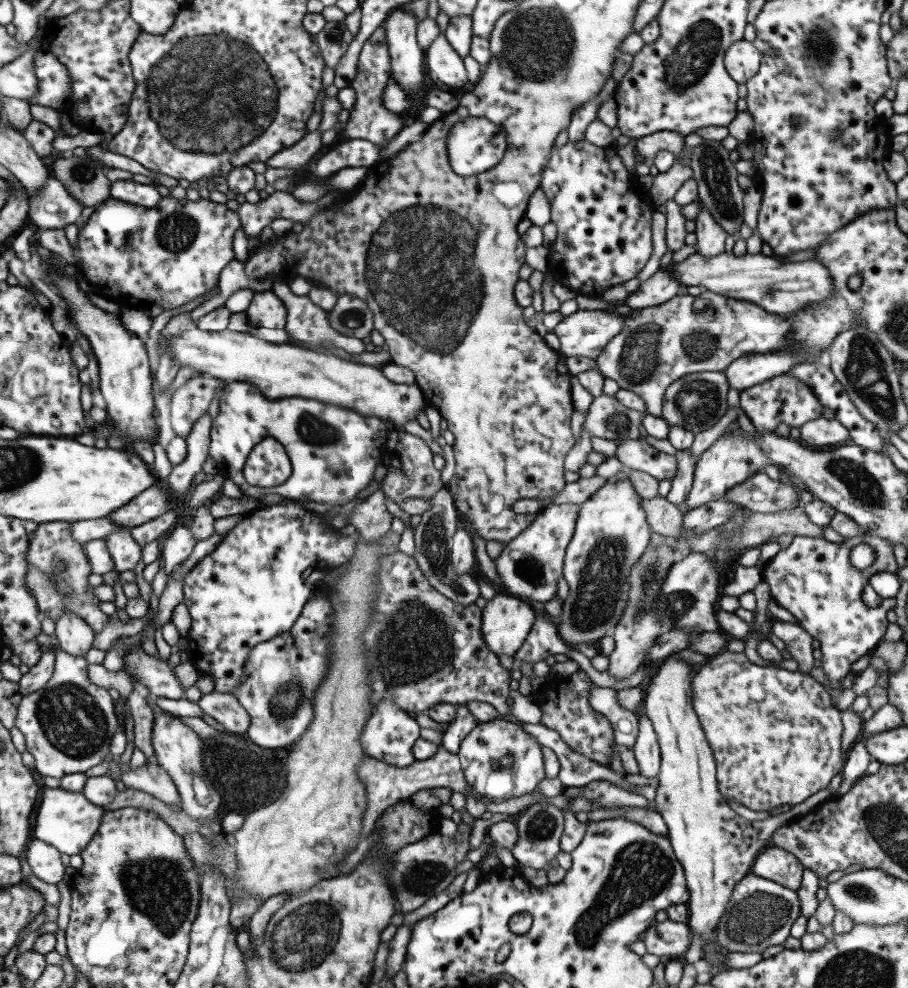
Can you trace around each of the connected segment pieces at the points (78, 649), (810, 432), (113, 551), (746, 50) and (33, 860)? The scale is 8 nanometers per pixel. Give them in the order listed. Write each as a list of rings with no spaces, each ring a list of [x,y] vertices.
[[[63,613],[54,623],[60,649],[74,657],[85,657],[93,648],[94,630],[74,613]]]
[[[827,414],[802,425],[800,432],[800,441],[810,448],[831,448],[851,441],[849,430]]]
[[[121,527],[120,530],[111,532],[104,540],[118,573],[132,570],[140,562],[142,547],[132,538],[130,530]]]
[[[739,40],[726,50],[724,64],[729,75],[740,84],[752,78],[761,65],[761,52],[752,41]]]
[[[32,838],[25,852],[32,874],[36,878],[56,885],[63,880],[65,866],[61,859],[62,853],[57,848],[50,843]]]

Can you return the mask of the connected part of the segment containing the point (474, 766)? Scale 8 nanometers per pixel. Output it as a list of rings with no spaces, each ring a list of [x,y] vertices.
[[[503,719],[480,722],[465,736],[457,756],[467,783],[492,802],[533,792],[545,778],[541,744],[520,725]]]

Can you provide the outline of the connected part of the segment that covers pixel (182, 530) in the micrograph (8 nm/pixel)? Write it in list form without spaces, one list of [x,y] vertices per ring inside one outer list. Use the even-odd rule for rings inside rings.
[[[189,525],[175,526],[161,540],[160,559],[165,572],[170,574],[182,564],[192,554],[192,548],[196,543],[196,537],[192,534]]]

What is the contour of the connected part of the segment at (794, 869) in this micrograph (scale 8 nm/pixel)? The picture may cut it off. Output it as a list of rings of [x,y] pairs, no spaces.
[[[768,847],[756,857],[751,872],[798,892],[803,868],[803,864],[791,852],[780,847]]]

